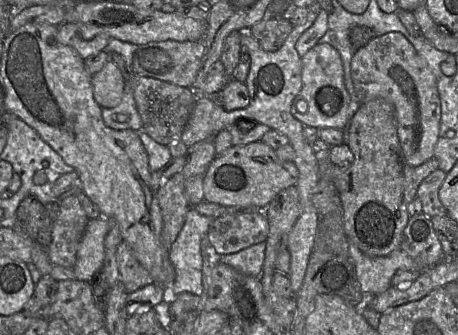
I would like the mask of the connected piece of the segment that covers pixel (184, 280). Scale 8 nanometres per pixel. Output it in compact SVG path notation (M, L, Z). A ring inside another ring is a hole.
M190 207L185 224L170 248L169 258L175 267L175 281L165 287L168 297L184 292L198 297L204 294L202 241L206 238L214 219Z

